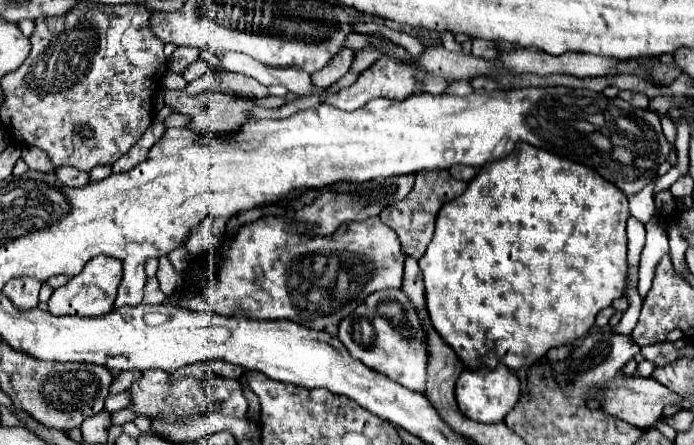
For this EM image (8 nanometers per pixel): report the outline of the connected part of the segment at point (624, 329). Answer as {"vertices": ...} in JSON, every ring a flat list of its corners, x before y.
{"vertices":[[628,309,624,313,624,317,620,319,620,323,616,327,612,327,612,331,614,333,626,333,626,335,630,335,634,327,636,327,636,315,634,315,634,309]]}

